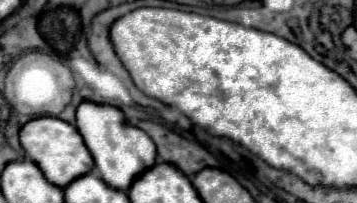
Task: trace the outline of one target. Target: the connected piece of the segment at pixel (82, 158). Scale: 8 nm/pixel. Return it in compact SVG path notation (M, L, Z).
M45 115L45 117L35 117L35 119L27 121L19 131L19 141L21 141L25 153L31 157L31 161L35 161L41 167L41 171L49 179L49 183L53 183L57 187L65 187L73 179L85 175L93 169L93 157L91 157L89 149L85 147L83 137L75 129L75 125L61 121L59 117Z

